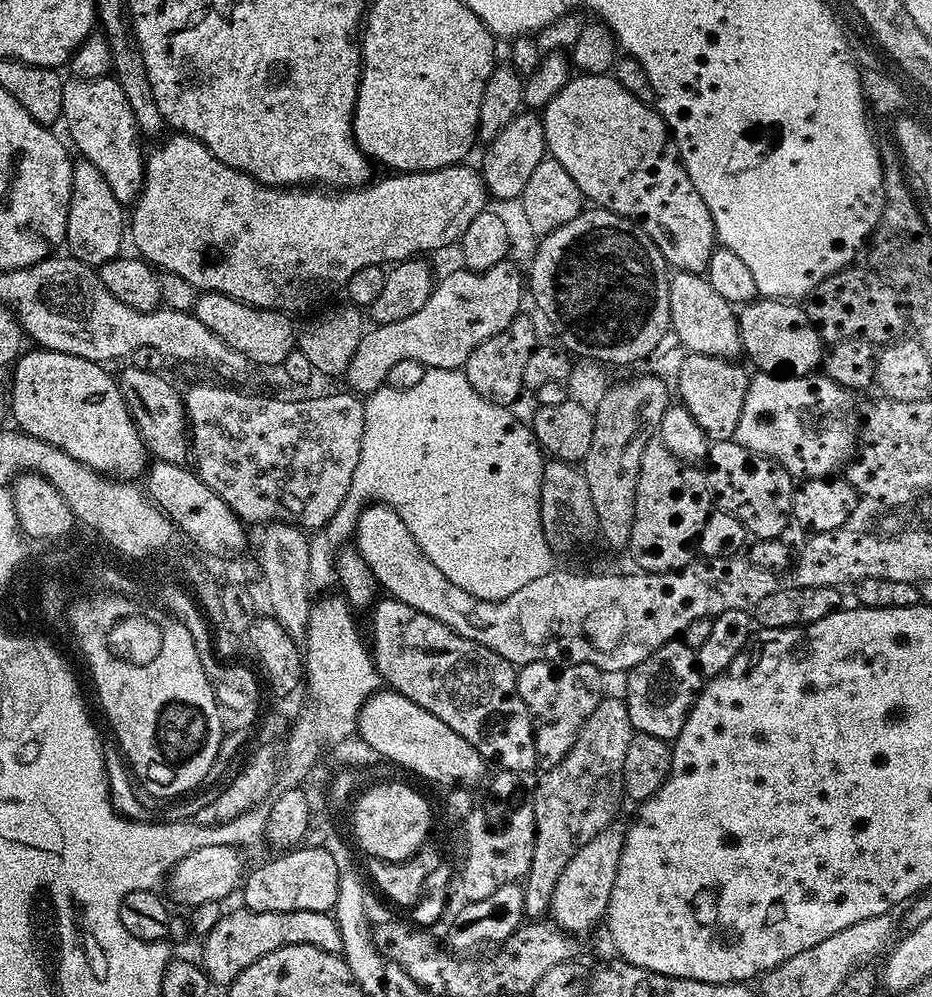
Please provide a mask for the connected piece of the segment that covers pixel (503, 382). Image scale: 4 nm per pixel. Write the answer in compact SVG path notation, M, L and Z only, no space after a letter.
M521 314L514 318L514 322L510 322L510 326L506 326L506 330L486 338L482 346L474 349L470 358L466 358L462 371L466 374L470 386L474 386L474 390L478 390L482 398L486 398L491 404L512 406L515 405L520 392L525 391L522 373L526 370L530 354L534 354L537 346L536 324L527 314Z

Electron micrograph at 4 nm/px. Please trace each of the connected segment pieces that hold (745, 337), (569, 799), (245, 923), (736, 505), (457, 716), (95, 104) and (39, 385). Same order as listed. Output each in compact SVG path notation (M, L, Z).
M757 298L739 309L738 319L743 355L748 355L759 371L806 376L821 367L826 355L825 341L820 339L807 311L799 303Z
M605 695L580 728L572 748L554 767L547 769L530 799L536 819L536 841L527 876L523 877L524 915L540 918L549 911L558 874L594 834L617 819L616 807L625 795L623 763L634 735L627 703Z
M247 910L241 916L221 915L220 920L206 935L208 952L216 968L232 968L236 972L246 970L255 960L286 946L314 946L327 952L340 952L342 934L336 925L335 915L318 910L294 910L293 912L262 912L257 915Z
M736 439L718 440L709 447L706 475L719 511L734 514L738 522L757 540L783 537L792 520L794 478L769 456L746 450Z
M380 598L371 605L370 613L371 612L372 640L370 636L370 651L372 653L372 660L376 664L376 669L378 670L381 681L383 681L391 691L410 698L410 702L422 706L422 710L430 710L430 714L434 714L434 718L442 718L442 722L446 722L446 726L450 726L450 730L454 730L454 734L466 738L466 742L470 742L470 746L474 746L474 750L478 750L485 761L492 763L493 760L494 763L500 764L496 766L499 766L501 769L517 774L525 774L524 772L530 771L532 767L537 767L536 735L534 733L532 716L528 713L526 702L522 702L522 698L516 692L517 669L509 660L502 658L494 650L490 650L470 638L462 638L462 634L458 634L454 630L450 630L450 626L438 622L438 618L430 618L430 614L422 614L422 610L414 610L414 606L406 606L406 602L398 602L391 598Z
M111 75L100 80L69 79L62 90L62 124L68 127L67 139L74 148L76 143L79 155L102 170L110 190L114 190L114 198L120 204L131 205L144 185L145 157L142 152L140 156L141 137L122 86Z
M37 347L36 352L25 351L23 355L19 357L11 365L10 371L12 371L12 396L10 395L10 416L16 419L15 427L19 431L25 432L27 436L33 436L38 438L42 442L50 442L54 446L58 446L58 450L62 450L66 454L70 454L70 458L78 458L78 462L82 462L86 466L90 466L95 472L102 472L105 476L113 478L119 478L121 480L131 481L132 476L136 476L145 471L146 468L146 449L142 438L138 434L136 424L130 418L130 412L126 410L126 402L122 398L120 393L120 386L115 375L111 376L107 372L103 363L87 360L86 358L78 358L74 354L62 354L61 352L50 352L46 348Z

